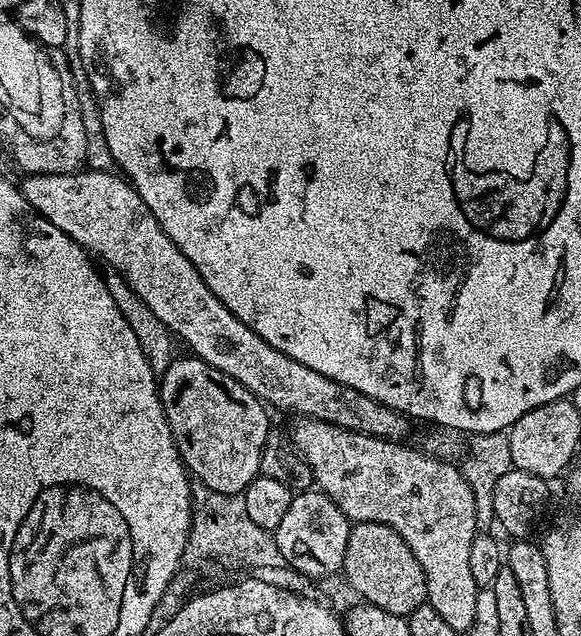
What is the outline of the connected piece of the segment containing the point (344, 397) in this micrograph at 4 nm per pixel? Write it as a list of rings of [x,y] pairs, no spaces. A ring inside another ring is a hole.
[[[85,171],[63,174],[35,172],[26,175],[25,181],[20,181],[19,187],[23,198],[37,213],[47,218],[51,226],[59,226],[63,234],[70,236],[79,247],[94,257],[102,256],[109,263],[108,267],[118,272],[131,286],[134,294],[151,309],[151,314],[155,314],[155,318],[159,318],[159,322],[163,322],[163,326],[167,326],[180,343],[182,340],[189,347],[186,349],[192,355],[215,366],[215,370],[235,378],[235,382],[251,390],[251,394],[255,394],[258,400],[270,409],[282,408],[285,412],[298,412],[296,415],[306,420],[322,420],[331,426],[362,432],[384,440],[401,442],[406,439],[405,435],[409,432],[411,420],[404,412],[397,412],[391,406],[351,386],[343,386],[343,382],[335,382],[327,378],[327,374],[319,374],[319,370],[303,366],[303,362],[295,362],[295,358],[283,354],[283,350],[275,350],[271,342],[263,342],[263,338],[259,338],[259,334],[255,334],[251,326],[239,322],[239,318],[235,318],[235,314],[231,314],[231,310],[227,310],[227,306],[223,306],[223,302],[219,302],[219,298],[211,294],[207,282],[203,282],[199,270],[195,270],[187,254],[183,254],[183,250],[179,250],[179,246],[175,246],[175,242],[167,238],[155,214],[147,210],[147,202],[139,198],[139,194],[124,175],[116,171],[113,171],[114,173]]]

